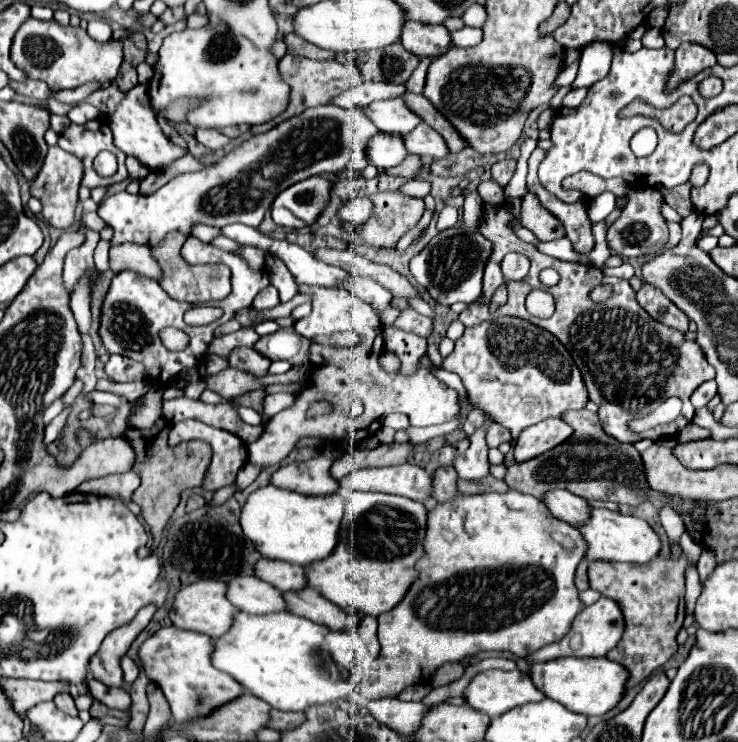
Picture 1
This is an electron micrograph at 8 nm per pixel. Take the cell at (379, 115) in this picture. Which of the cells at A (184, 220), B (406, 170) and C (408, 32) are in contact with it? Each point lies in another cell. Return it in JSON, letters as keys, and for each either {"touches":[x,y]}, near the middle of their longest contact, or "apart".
{"A":{"touches":[371,119]},"B":"apart","C":"apart"}

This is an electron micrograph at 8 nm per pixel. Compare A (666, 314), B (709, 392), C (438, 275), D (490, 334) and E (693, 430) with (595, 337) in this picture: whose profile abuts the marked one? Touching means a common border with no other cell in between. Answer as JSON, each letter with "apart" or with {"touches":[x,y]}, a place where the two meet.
{"A":{"touches":[657,319]},"B":{"touches":[693,391]},"C":{"touches":[488,259]},"D":{"touches":[560,342]},"E":{"touches":[681,429]}}

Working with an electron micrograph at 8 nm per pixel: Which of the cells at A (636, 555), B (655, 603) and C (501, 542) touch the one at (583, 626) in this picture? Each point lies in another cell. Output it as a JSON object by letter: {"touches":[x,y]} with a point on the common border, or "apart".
{"A":"apart","B":{"touches":[624,620]},"C":{"touches":[561,638]}}

